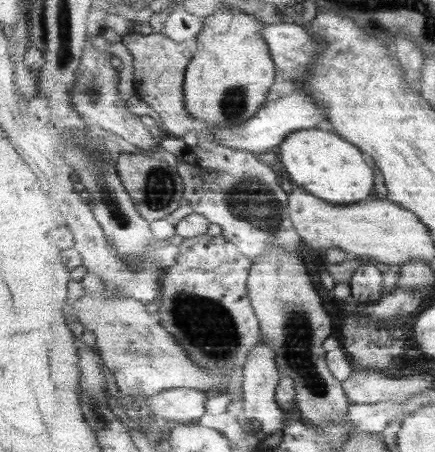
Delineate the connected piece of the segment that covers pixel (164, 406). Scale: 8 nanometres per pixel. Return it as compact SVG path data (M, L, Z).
M177 388L165 390L148 398L149 408L146 410L147 417L161 417L169 421L189 421L196 423L205 415L205 403L207 395L205 390Z

